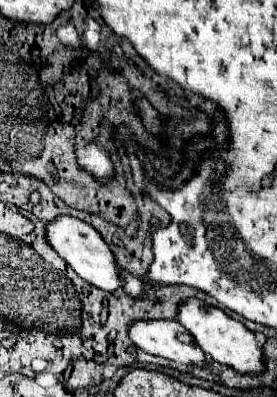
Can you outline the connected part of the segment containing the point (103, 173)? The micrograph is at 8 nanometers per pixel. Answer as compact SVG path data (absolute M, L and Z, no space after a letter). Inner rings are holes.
M95 145L83 147L77 151L77 161L81 165L81 169L93 173L97 179L109 179L113 175L113 163L109 161L109 157Z

